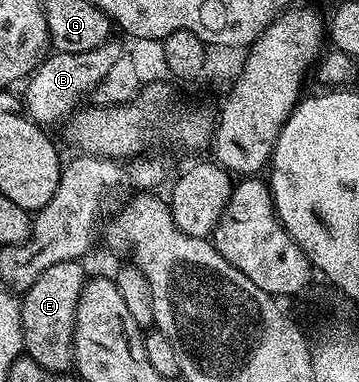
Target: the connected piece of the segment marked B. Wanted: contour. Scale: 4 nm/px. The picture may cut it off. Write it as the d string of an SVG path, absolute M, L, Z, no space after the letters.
M110 39L98 49L91 51L50 52L45 60L33 70L24 86L26 89L25 93L23 92L23 109L29 120L36 121L42 127L57 124L60 126L68 122L78 112L82 104L80 101L92 94L93 89L107 75L107 71L115 67L115 59L119 59L122 55L123 49L116 39Z

